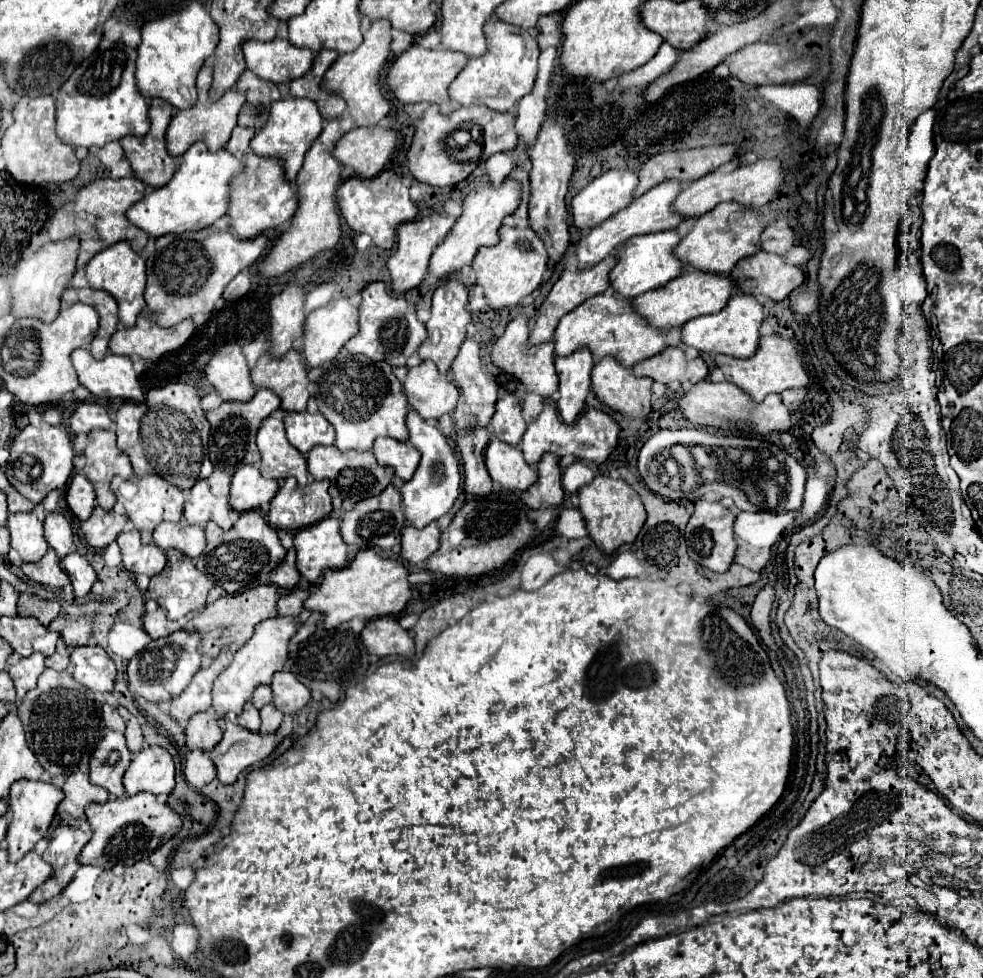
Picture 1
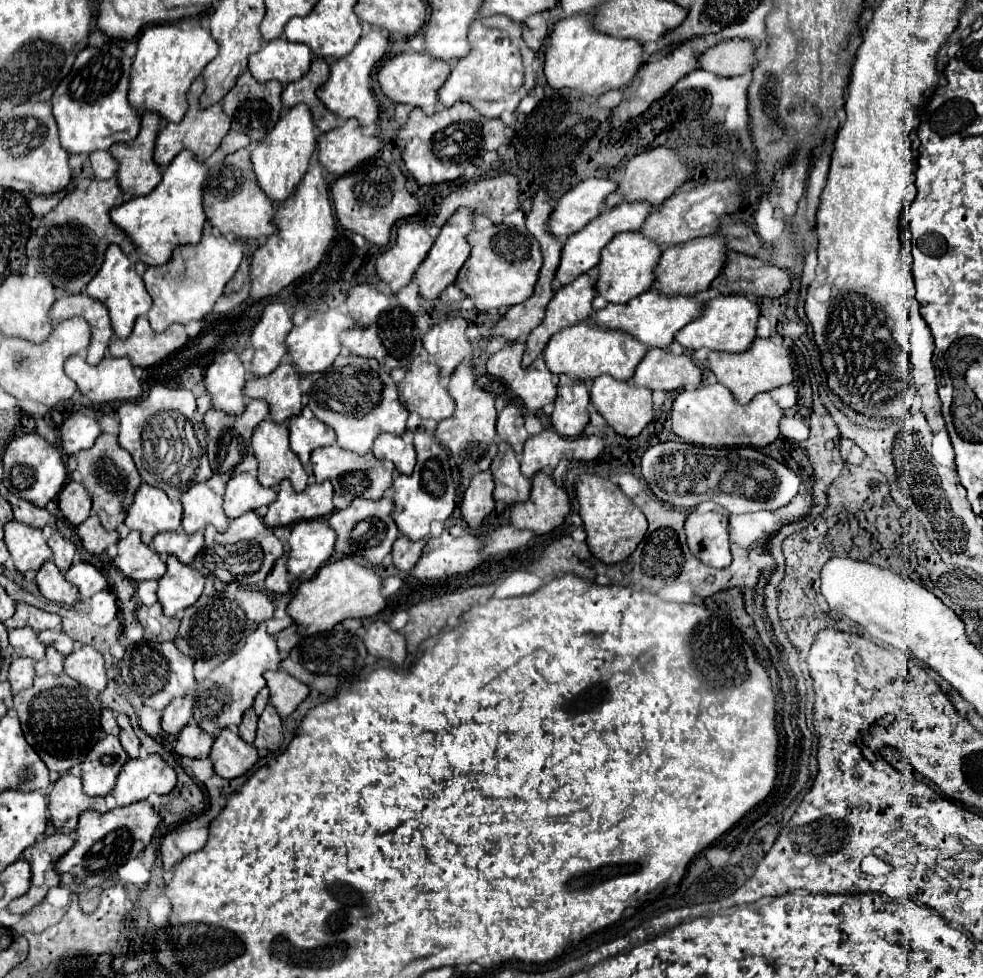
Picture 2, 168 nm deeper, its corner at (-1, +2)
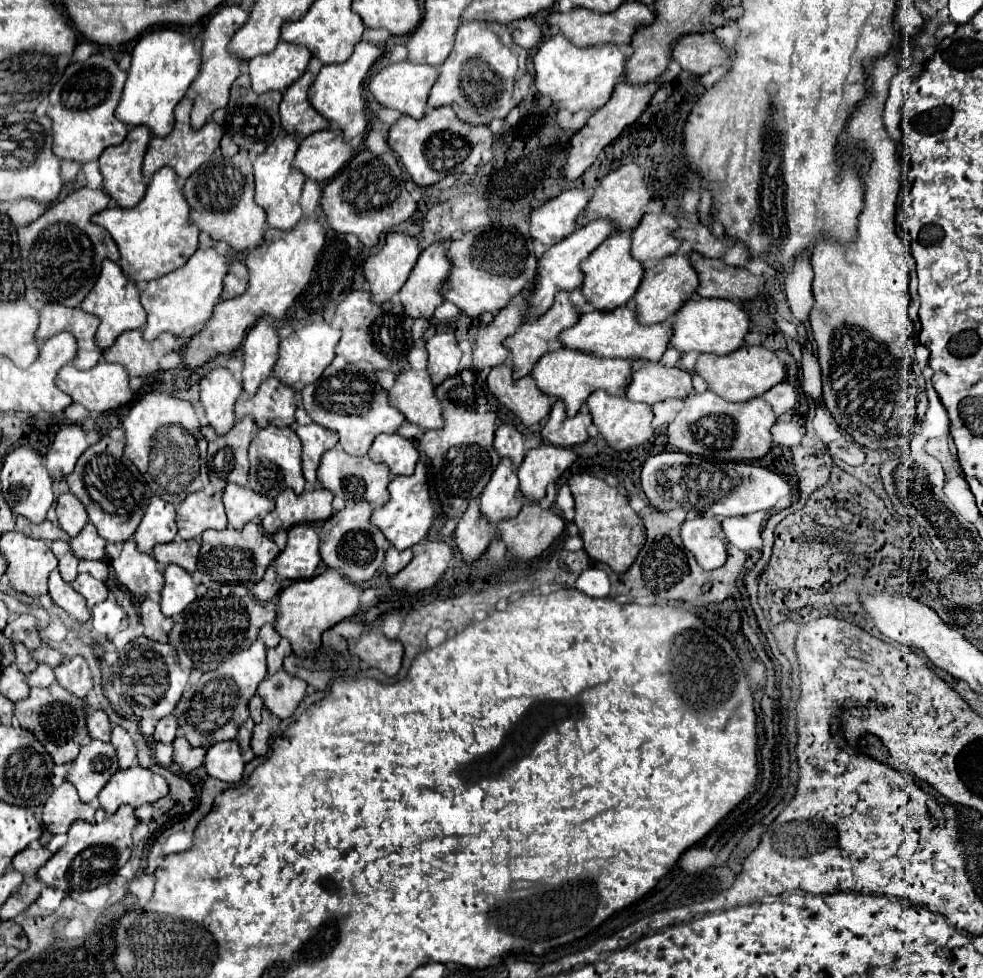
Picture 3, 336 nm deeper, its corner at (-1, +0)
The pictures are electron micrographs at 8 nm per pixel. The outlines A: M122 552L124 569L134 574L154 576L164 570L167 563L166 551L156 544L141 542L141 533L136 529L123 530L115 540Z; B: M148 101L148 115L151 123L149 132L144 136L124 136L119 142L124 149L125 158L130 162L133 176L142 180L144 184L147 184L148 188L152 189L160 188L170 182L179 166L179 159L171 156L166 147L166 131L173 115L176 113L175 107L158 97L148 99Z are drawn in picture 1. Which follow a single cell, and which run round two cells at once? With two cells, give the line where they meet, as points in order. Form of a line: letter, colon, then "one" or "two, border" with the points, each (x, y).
A: one
B: one

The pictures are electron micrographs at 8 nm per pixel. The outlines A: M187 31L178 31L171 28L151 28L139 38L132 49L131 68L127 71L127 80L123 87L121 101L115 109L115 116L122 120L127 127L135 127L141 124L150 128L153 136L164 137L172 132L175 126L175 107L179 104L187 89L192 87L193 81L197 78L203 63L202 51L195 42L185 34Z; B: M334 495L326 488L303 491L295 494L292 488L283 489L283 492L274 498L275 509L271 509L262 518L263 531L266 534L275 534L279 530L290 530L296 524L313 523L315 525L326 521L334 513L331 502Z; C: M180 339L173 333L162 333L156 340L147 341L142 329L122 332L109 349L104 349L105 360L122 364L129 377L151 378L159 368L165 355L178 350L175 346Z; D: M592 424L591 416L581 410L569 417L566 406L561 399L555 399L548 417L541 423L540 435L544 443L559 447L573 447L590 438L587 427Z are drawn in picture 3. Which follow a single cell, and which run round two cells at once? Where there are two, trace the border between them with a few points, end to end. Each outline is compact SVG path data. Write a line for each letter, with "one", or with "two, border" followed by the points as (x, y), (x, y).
A: one
B: one
C: one
D: one

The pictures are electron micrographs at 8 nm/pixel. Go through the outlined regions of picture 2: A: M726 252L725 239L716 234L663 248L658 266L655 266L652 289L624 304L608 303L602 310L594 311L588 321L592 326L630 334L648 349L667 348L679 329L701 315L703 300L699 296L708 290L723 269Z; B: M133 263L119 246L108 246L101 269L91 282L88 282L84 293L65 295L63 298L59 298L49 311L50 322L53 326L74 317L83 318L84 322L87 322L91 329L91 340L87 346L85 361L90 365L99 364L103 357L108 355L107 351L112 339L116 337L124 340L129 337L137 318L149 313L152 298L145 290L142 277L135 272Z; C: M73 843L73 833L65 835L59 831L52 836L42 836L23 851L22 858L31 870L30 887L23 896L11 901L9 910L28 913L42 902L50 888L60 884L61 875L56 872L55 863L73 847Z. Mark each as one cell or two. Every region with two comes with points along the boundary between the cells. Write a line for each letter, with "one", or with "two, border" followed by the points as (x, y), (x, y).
A: two, border (652, 289), (654, 288), (666, 295), (694, 295), (698, 297)
B: two, border (84, 293), (97, 299), (106, 308), (114, 336)
C: one

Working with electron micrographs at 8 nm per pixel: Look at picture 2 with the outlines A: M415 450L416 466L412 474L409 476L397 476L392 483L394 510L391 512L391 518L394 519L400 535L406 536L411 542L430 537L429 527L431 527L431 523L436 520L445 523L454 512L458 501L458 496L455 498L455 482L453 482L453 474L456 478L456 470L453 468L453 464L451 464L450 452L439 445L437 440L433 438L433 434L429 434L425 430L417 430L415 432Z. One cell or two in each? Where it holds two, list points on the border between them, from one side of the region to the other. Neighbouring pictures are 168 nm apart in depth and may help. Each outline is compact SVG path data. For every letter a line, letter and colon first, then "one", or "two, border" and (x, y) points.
A: one

